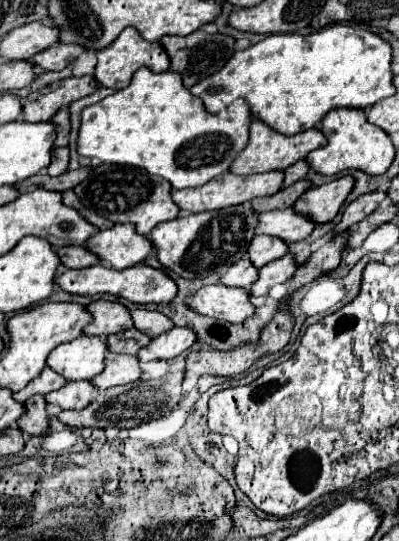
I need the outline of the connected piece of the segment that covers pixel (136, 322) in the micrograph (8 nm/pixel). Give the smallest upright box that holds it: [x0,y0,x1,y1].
[131,308,173,336]

